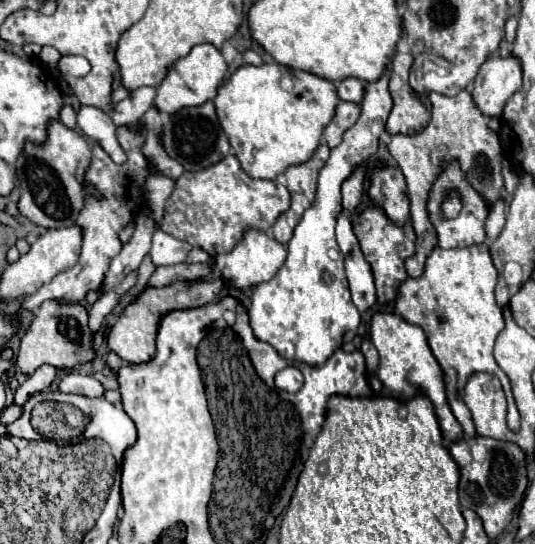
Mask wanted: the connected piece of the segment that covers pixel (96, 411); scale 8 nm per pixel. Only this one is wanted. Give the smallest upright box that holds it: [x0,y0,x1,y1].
[69,394,137,464]

